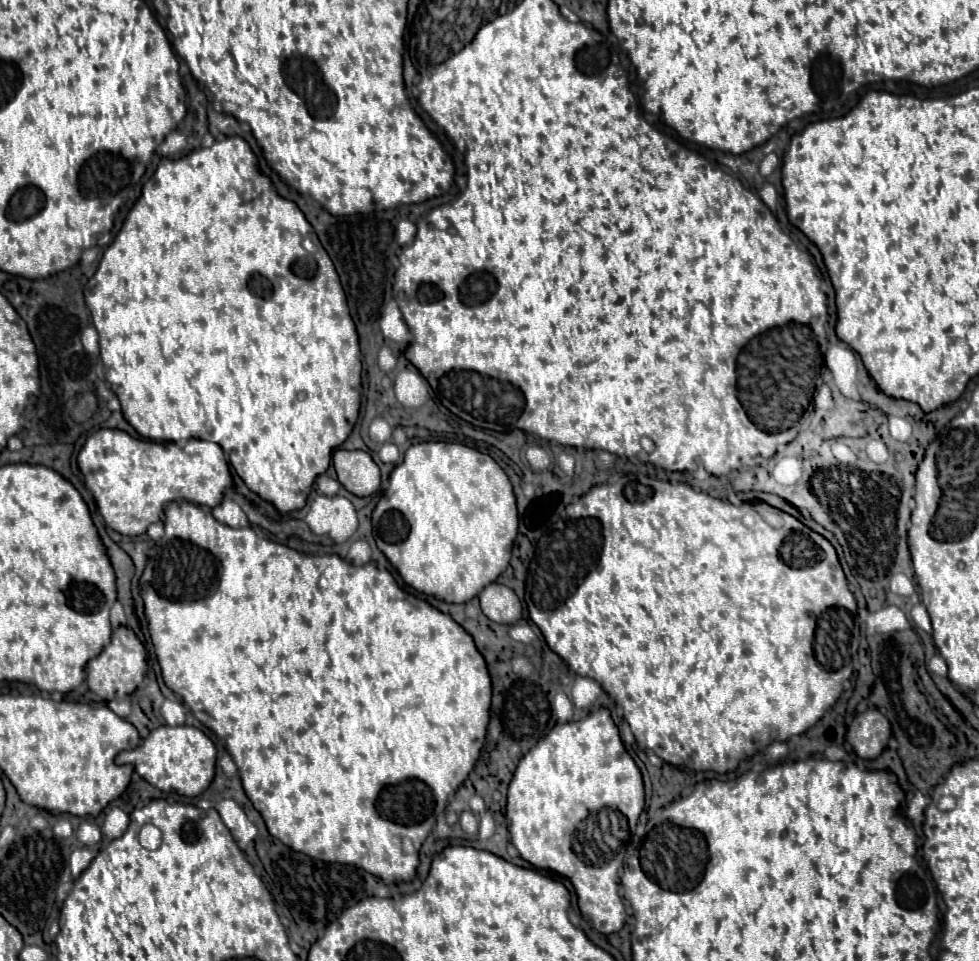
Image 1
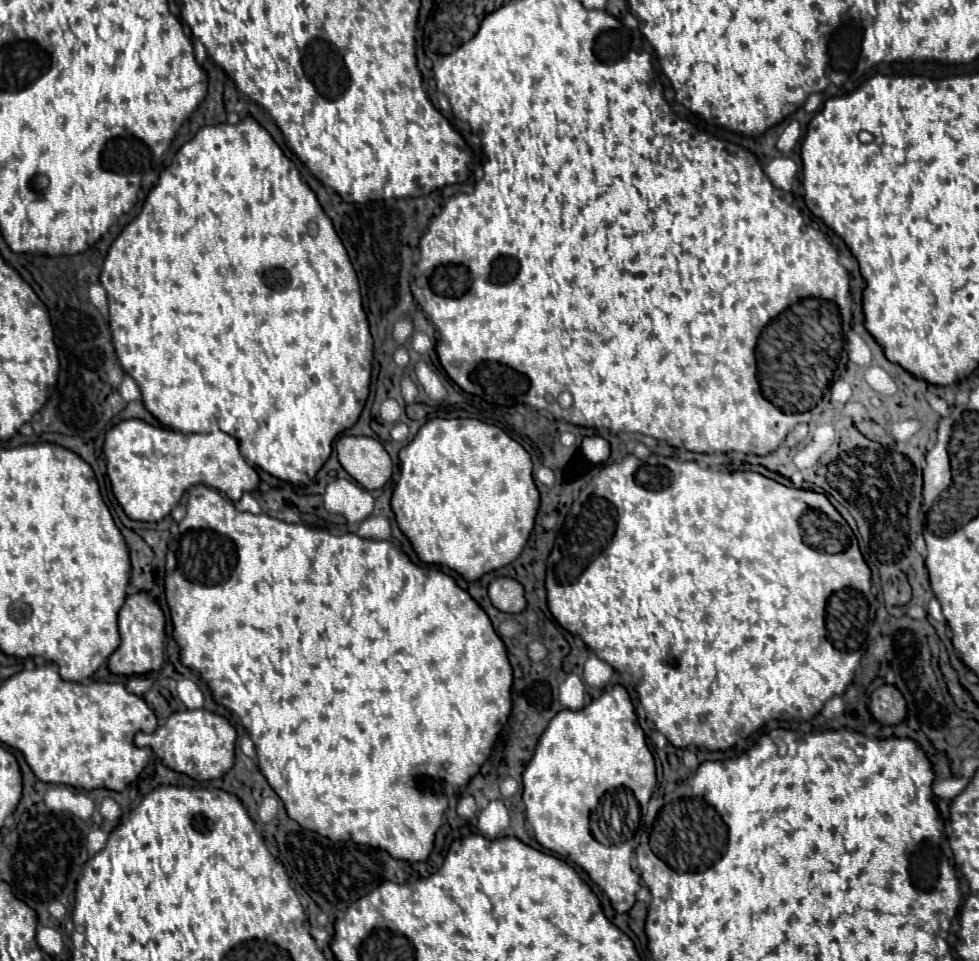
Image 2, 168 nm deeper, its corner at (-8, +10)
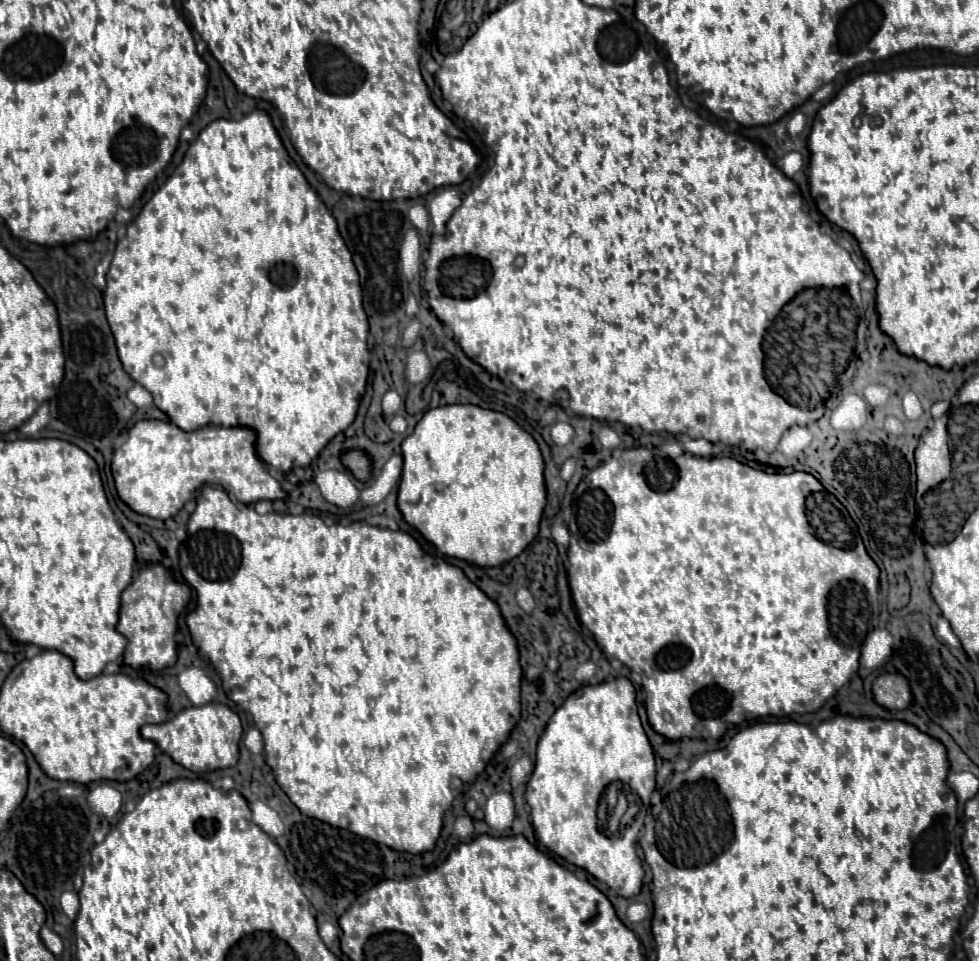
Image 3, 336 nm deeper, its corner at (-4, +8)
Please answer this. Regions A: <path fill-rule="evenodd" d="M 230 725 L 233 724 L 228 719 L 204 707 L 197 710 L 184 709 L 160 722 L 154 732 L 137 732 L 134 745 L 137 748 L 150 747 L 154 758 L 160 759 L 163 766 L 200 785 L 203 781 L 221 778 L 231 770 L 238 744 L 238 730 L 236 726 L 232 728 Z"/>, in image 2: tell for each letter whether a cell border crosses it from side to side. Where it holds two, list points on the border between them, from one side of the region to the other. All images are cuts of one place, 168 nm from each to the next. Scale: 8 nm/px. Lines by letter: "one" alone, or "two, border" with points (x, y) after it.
A: one

